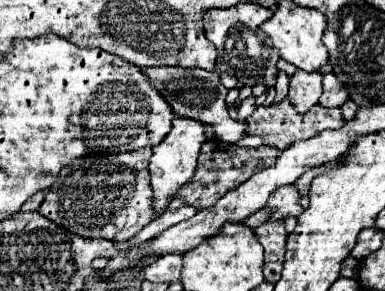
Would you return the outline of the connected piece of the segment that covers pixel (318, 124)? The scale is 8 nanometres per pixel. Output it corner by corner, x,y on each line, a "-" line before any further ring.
284,98
280,102
280,106
258,106
254,110
254,114
246,120
248,123
248,135
259,135
263,138
263,145
276,146
278,150
284,150
288,144
296,142
296,140
304,140
304,138
312,138
314,134
322,132
322,130
334,130
340,126
340,122
344,122
340,108
334,110
326,110
322,106
314,106
308,114
298,116
298,112
294,110
294,106
290,106
288,98

